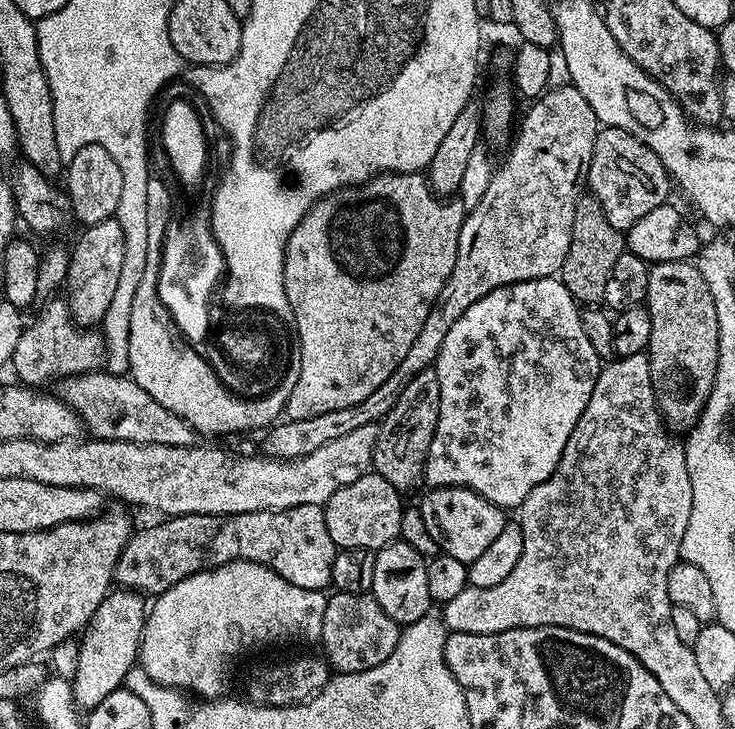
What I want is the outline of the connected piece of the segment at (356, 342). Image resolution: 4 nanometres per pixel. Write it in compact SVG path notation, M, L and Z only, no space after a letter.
M381 172L372 176L362 184L354 184L340 188L329 196L323 196L311 210L298 222L298 226L290 234L288 245L284 247L284 285L286 298L292 307L292 322L296 325L296 335L300 338L300 369L298 382L294 382L294 390L290 390L290 398L286 402L283 415L290 420L315 418L318 414L326 414L330 410L342 410L345 406L354 406L362 402L394 370L398 370L398 362L406 358L414 338L418 338L422 330L422 322L426 322L426 314L434 306L442 286L446 286L446 278L450 278L450 270L454 270L454 262L458 258L458 234L462 230L462 222L466 211L463 202L458 198L441 198L432 191L427 175L420 172Z

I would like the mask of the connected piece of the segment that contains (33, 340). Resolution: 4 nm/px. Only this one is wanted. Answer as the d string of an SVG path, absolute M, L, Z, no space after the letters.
M67 299L52 300L36 316L36 321L25 327L22 338L18 338L18 346L14 346L10 372L15 379L24 386L44 386L47 380L59 382L67 376L81 376L87 372L95 372L104 362L104 338L95 327L81 326L72 319L68 309Z

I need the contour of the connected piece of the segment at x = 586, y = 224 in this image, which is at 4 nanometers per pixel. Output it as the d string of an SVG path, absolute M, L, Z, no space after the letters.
M585 194L580 197L578 210L574 210L574 234L570 234L570 250L566 250L566 262L562 262L558 278L570 290L577 302L584 306L596 306L606 294L606 282L618 254L626 251L625 233L614 230L596 197Z

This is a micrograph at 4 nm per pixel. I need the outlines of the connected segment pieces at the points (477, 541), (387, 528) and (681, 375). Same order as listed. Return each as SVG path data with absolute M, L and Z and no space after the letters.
M450 486L449 488L428 488L425 496L418 501L422 514L422 522L426 522L426 530L434 537L441 553L450 558L458 558L458 562L469 565L490 547L490 542L502 534L506 523L505 509L494 502L482 498L474 490Z
M375 470L358 477L354 482L342 486L328 499L324 505L326 530L330 530L330 538L334 538L337 549L366 548L379 550L393 543L400 535L402 514L406 504L402 502L402 493L386 478L382 478Z
M687 260L654 264L648 270L648 298L646 307L650 314L650 342L646 349L650 366L650 382L654 386L656 406L664 423L676 434L687 434L698 422L718 374L718 310L706 278Z

